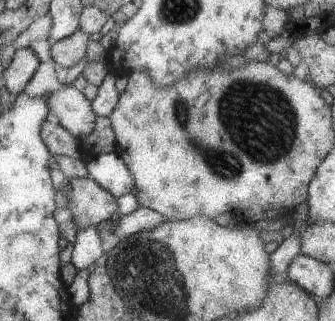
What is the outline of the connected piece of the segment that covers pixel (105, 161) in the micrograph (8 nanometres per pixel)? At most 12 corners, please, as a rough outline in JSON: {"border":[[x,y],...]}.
{"border":[[119,152],[88,157],[90,178],[116,198],[135,188]]}

